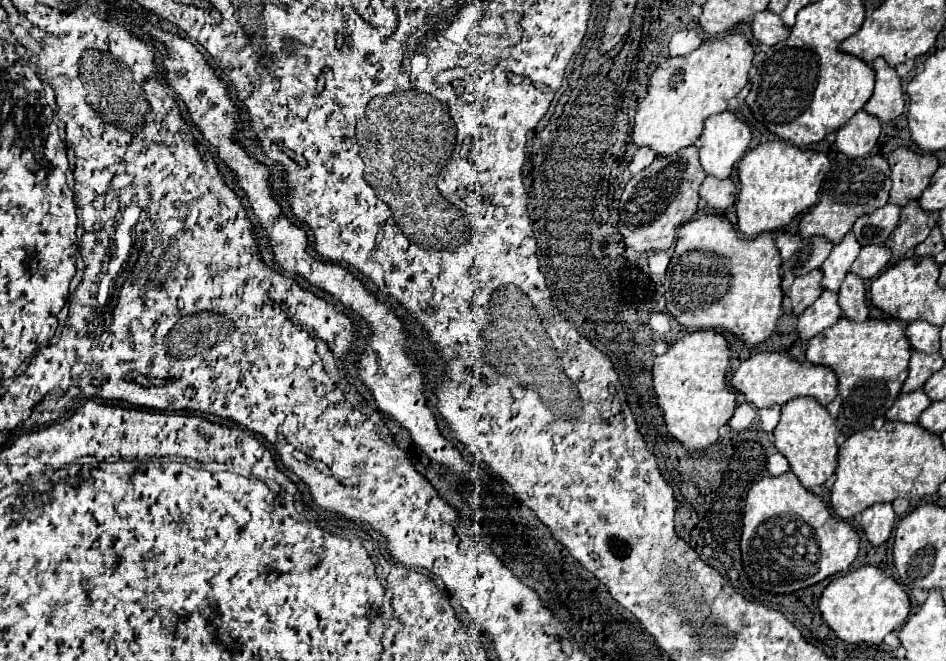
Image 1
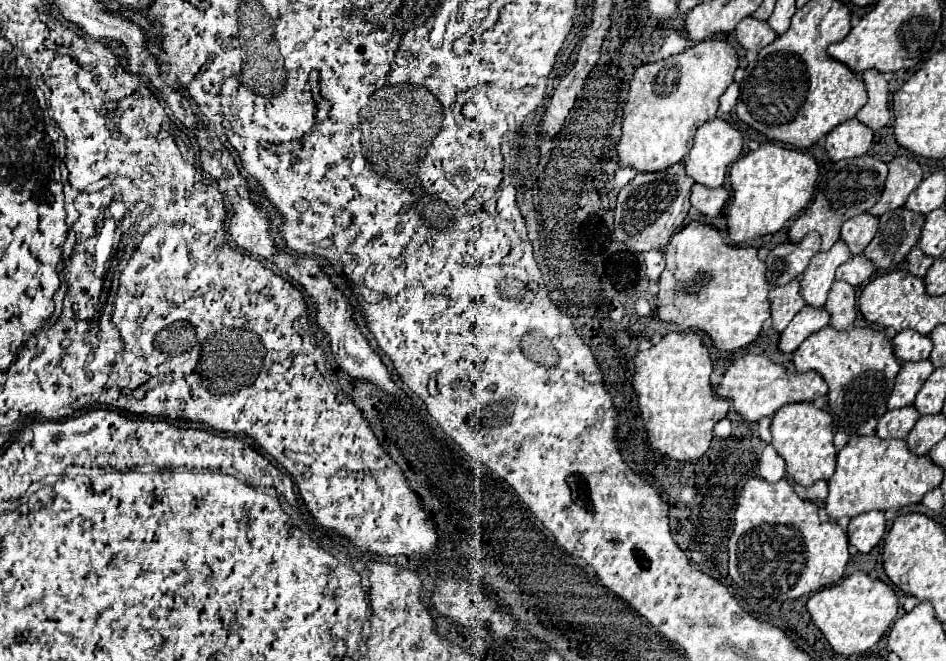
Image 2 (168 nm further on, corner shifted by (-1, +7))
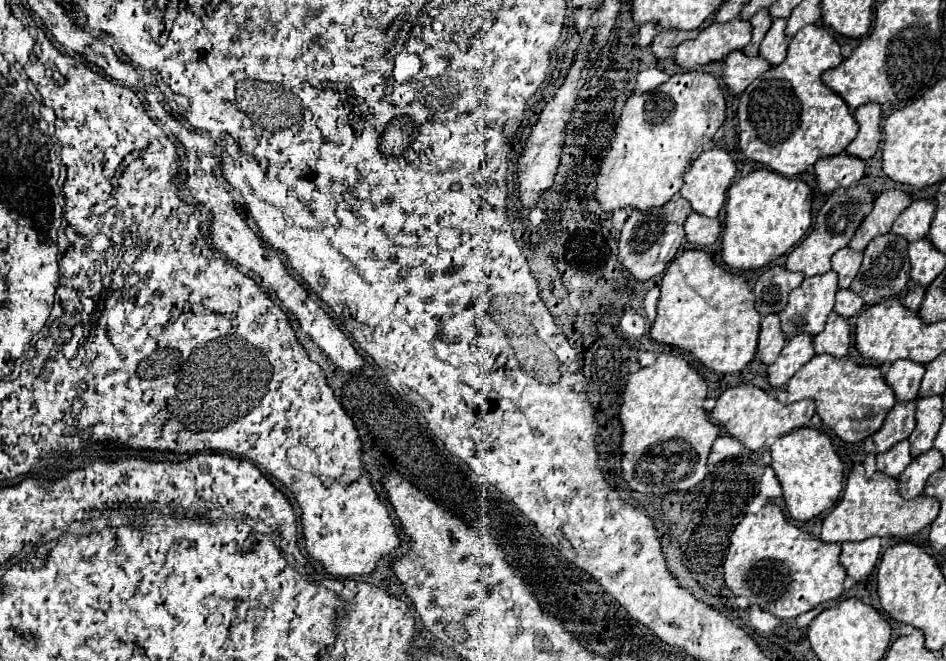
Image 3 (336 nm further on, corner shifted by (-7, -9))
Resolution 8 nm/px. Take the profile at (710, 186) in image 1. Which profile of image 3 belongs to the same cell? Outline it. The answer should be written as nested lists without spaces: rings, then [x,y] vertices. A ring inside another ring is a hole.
[[[693,212],[685,222],[685,234],[687,234],[685,238],[687,242],[697,246],[713,244],[719,238],[721,230],[723,230],[723,224],[719,218],[707,218],[697,212]]]

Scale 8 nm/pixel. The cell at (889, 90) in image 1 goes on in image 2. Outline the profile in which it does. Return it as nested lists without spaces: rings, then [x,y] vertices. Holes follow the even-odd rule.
[[[863,72],[863,82],[867,90],[867,104],[857,112],[857,120],[871,128],[873,132],[885,128],[891,120],[889,110],[889,84],[881,72]]]

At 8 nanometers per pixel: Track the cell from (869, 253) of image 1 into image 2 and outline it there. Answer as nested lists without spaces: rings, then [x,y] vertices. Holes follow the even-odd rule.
[[[861,254],[861,256],[855,256],[851,260],[847,260],[845,264],[841,264],[835,272],[835,280],[843,280],[851,286],[861,286],[865,284],[871,276],[875,274],[875,268],[871,262],[867,262],[867,258]]]

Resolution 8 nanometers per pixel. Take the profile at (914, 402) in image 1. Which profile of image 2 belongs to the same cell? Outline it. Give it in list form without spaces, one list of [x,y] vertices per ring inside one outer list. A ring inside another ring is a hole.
[[[915,406],[899,408],[895,412],[885,412],[877,424],[877,436],[883,440],[891,440],[891,438],[905,440],[917,420],[919,420],[919,412],[915,412]]]

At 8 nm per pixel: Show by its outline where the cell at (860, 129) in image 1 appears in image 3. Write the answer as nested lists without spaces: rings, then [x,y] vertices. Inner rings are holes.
[[[841,152],[837,156],[825,156],[815,164],[817,184],[821,192],[829,194],[837,188],[849,188],[857,184],[865,174],[865,160]]]

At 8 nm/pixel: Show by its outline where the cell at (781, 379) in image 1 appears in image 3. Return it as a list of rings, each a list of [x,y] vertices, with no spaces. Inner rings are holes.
[[[741,384],[727,388],[719,398],[715,408],[711,410],[711,418],[727,430],[733,438],[741,440],[745,448],[749,450],[759,450],[771,440],[777,440],[785,434],[789,434],[793,428],[801,428],[809,424],[811,416],[815,414],[815,404],[813,400],[803,400],[803,402],[793,402],[793,404],[783,404],[777,398],[773,398],[767,390],[753,386],[753,384]]]

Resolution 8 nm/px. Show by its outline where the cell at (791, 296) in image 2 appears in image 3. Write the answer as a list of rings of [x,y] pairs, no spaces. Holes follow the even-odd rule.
[[[779,314],[763,316],[763,320],[761,320],[761,334],[759,334],[761,362],[773,364],[777,360],[777,356],[781,354],[785,342],[787,342],[787,338],[781,332],[781,318],[779,318]]]

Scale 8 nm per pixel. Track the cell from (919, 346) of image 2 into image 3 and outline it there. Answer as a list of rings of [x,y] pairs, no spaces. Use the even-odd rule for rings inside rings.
[[[897,360],[889,366],[885,380],[893,388],[897,400],[913,400],[917,398],[923,374],[925,364],[913,364],[913,360]]]

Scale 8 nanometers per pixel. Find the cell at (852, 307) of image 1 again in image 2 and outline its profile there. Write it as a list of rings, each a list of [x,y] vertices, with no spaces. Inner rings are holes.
[[[835,282],[827,296],[825,310],[831,316],[829,326],[835,330],[847,330],[847,326],[851,326],[855,320],[855,288],[843,282]]]

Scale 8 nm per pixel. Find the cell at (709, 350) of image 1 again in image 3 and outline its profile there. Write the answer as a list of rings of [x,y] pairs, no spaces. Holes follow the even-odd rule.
[[[671,352],[661,354],[653,366],[629,376],[623,392],[619,418],[623,424],[623,476],[627,484],[643,494],[689,490],[707,474],[707,456],[721,434],[721,426],[709,420],[703,408],[707,382],[687,360]]]

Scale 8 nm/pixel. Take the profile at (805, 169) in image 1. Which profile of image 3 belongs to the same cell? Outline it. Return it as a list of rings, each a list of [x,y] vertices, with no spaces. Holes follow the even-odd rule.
[[[759,168],[731,184],[725,204],[723,262],[737,270],[761,268],[777,256],[789,252],[811,226],[813,190],[799,178],[787,178],[779,172]]]

